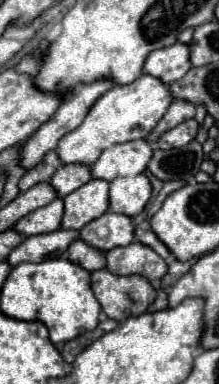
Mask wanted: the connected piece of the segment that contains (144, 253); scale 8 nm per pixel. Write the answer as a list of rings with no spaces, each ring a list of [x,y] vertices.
[[[134,241],[126,247],[116,247],[106,253],[106,269],[114,275],[140,275],[148,281],[158,281],[166,273],[164,259],[150,247]]]

